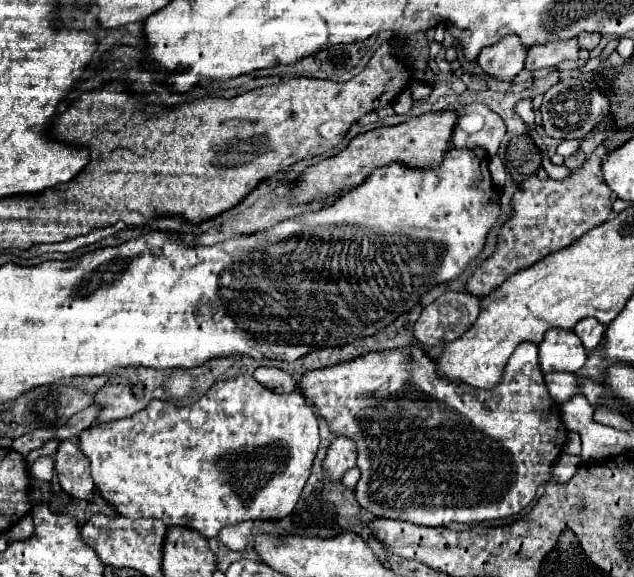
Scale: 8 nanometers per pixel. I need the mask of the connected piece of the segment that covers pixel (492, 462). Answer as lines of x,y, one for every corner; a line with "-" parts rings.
524,342
514,350
514,354
510,356
506,364
502,382
492,390
476,390
476,388
468,388
468,384
448,384
448,380
440,380
440,376
436,376
436,364
418,346
398,348
388,352
372,352
330,368
310,370
302,378
302,388
304,388
304,396
318,408
320,416
326,418
330,430
336,436
348,436
356,442
358,468
362,470
362,476
356,484
356,498
364,510
372,512
378,518
406,520
420,526
448,526
450,522
470,524
470,522
482,522
482,520
494,520
494,518
506,518
506,516
518,514
522,508
526,508
534,500
536,488
540,484
552,482
552,476
554,476
552,466
556,458
562,454
562,448
568,440
568,432
564,428
564,422
560,420
560,404
550,398
548,388
544,384
544,374
538,366
538,346
530,342

